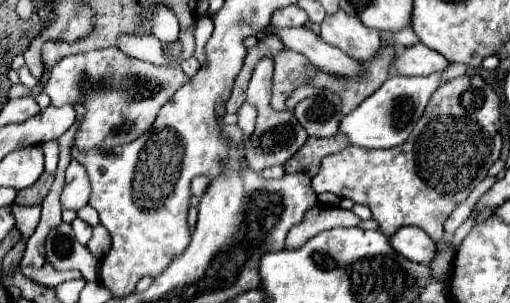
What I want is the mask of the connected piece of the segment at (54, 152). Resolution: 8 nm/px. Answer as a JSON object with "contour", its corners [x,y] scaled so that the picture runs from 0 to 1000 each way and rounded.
{"contour":[[[90,469],[86,475],[86,521],[90,521],[90,568],[106,574],[110,541],[114,541],[114,475],[110,469]]]}

